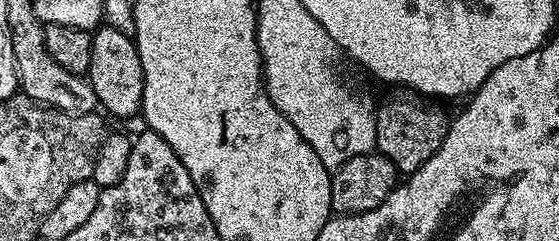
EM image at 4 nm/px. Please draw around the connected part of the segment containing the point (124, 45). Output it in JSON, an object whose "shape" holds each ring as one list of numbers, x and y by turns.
{"shape":[[101,27,92,34,91,67,87,80,95,91,98,106,110,118,137,117,143,103,143,63,139,63,139,51,130,34]]}

